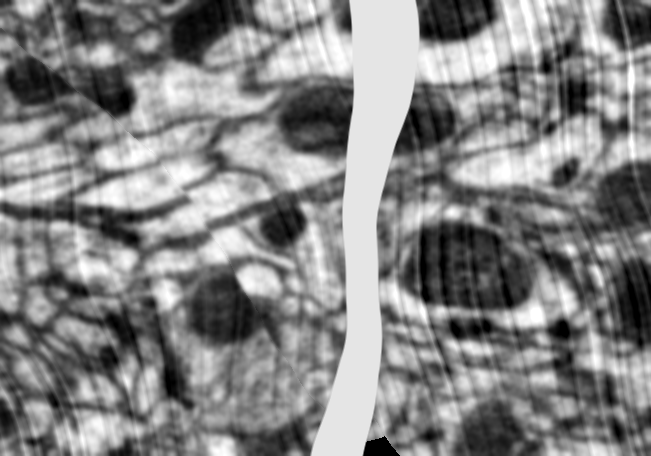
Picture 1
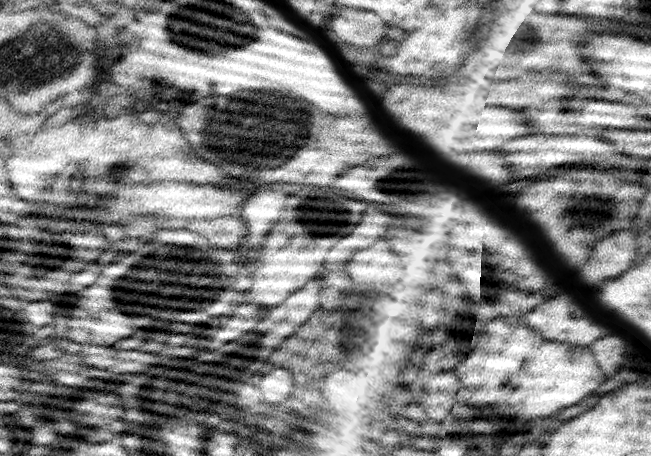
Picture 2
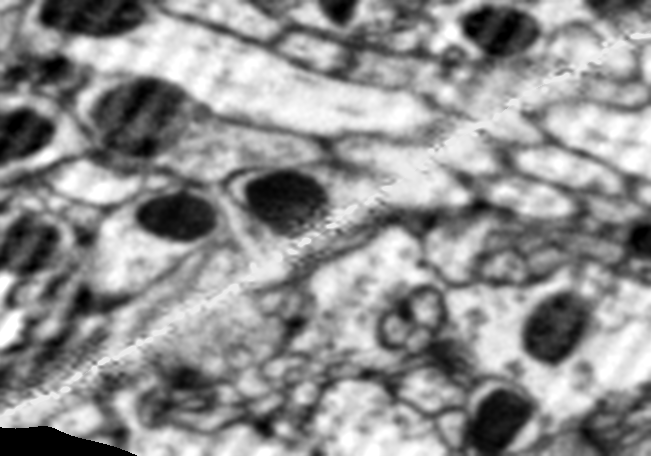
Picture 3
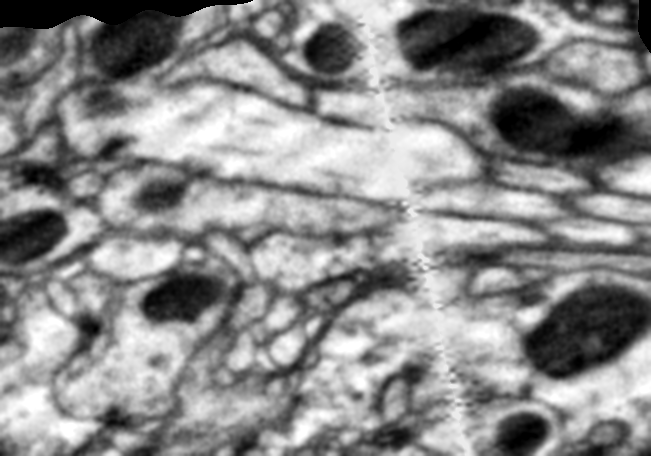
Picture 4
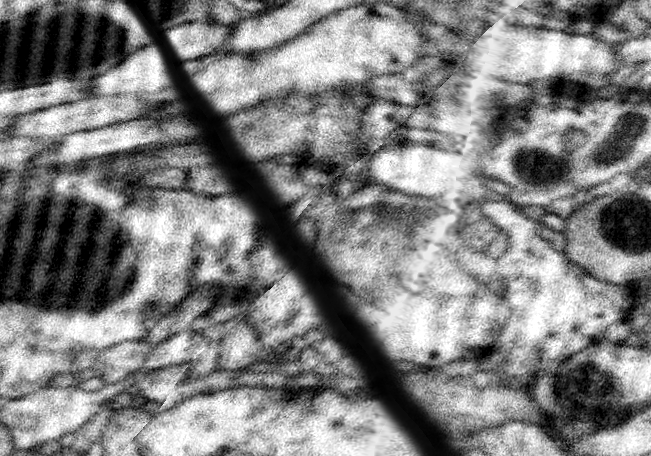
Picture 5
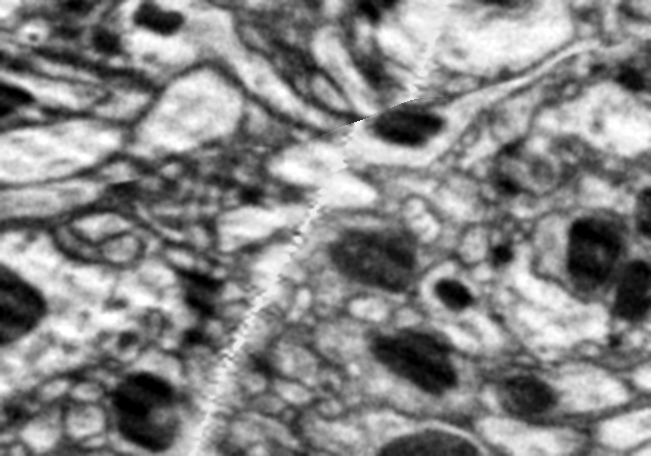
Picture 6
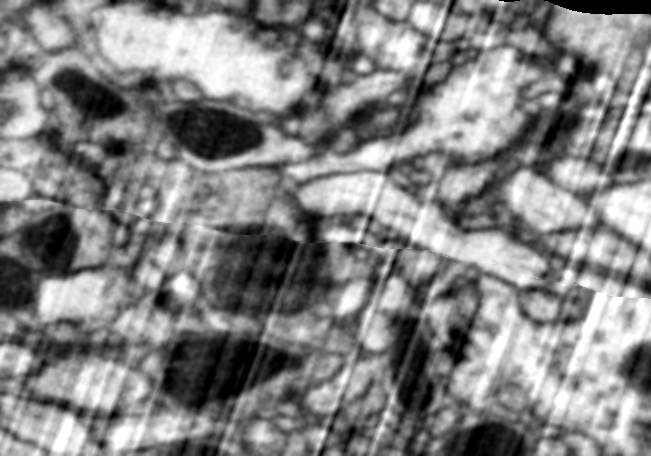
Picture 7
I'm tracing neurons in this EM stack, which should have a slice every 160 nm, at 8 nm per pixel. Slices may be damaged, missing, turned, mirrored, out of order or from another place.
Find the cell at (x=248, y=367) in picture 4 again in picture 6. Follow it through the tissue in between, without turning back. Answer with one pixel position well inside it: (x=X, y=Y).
(x=376, y=309)

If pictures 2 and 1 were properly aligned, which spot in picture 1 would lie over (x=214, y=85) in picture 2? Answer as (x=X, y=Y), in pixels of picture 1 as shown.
(x=441, y=79)

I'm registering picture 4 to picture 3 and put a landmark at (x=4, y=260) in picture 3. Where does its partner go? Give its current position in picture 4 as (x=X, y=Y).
(x=29, y=362)

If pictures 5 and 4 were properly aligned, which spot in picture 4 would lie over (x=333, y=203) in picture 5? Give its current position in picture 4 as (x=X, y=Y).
(x=238, y=267)

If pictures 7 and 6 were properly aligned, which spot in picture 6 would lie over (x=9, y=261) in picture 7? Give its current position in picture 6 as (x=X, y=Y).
(x=626, y=274)

